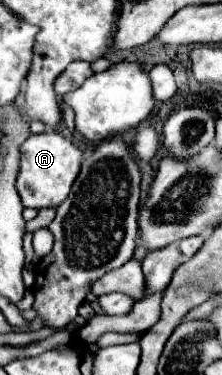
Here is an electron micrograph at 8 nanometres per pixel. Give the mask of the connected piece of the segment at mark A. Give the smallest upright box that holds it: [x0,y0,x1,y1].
[17,131,83,209]

